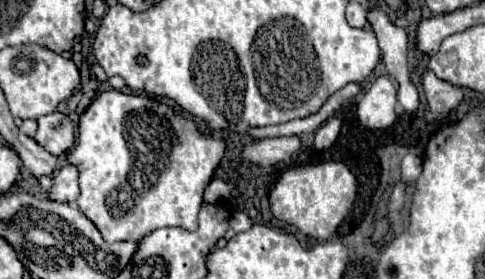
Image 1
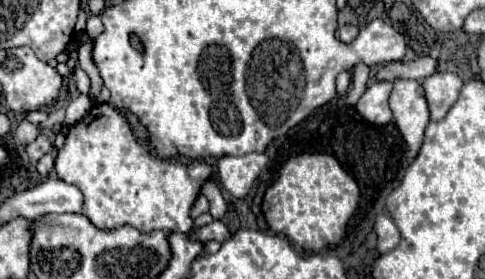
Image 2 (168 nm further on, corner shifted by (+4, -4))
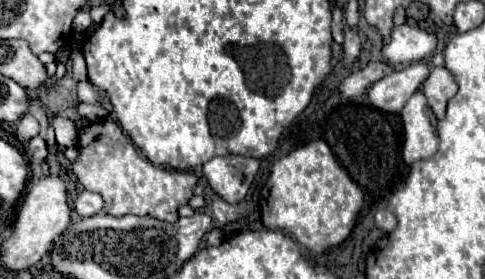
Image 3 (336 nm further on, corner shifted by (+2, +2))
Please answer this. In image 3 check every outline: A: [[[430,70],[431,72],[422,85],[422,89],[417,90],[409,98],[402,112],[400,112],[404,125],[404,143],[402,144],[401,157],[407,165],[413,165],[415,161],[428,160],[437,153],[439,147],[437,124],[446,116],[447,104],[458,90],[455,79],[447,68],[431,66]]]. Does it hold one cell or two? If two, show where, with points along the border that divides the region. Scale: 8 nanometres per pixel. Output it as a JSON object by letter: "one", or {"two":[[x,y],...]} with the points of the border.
{"A":{"two":[[422,89],[427,105],[438,120]]}}

